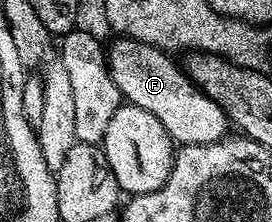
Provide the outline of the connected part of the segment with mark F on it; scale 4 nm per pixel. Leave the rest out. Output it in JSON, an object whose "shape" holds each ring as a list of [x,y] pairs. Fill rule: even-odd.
{"shape":[[[120,36],[106,50],[107,66],[113,83],[117,83],[119,96],[128,105],[149,111],[161,127],[180,146],[200,145],[222,141],[228,136],[229,122],[223,108],[195,87],[182,68],[175,66],[172,54],[155,45]]]}

